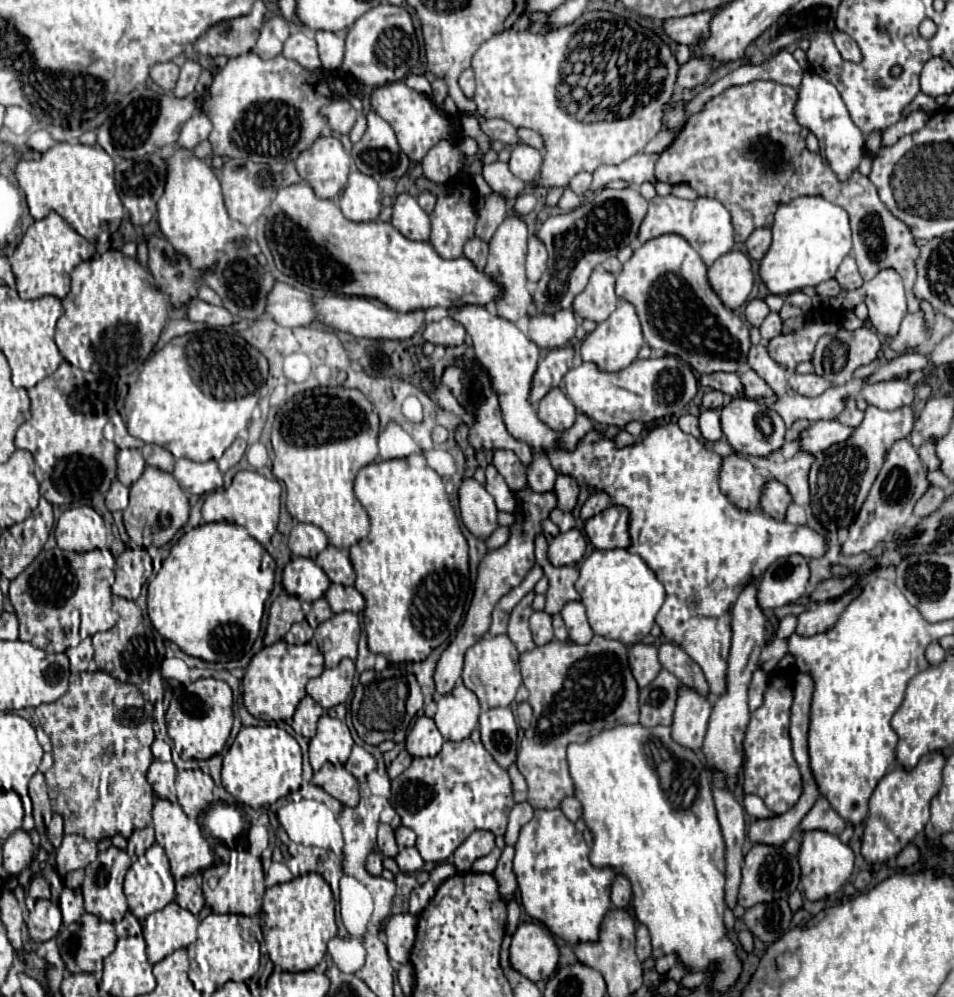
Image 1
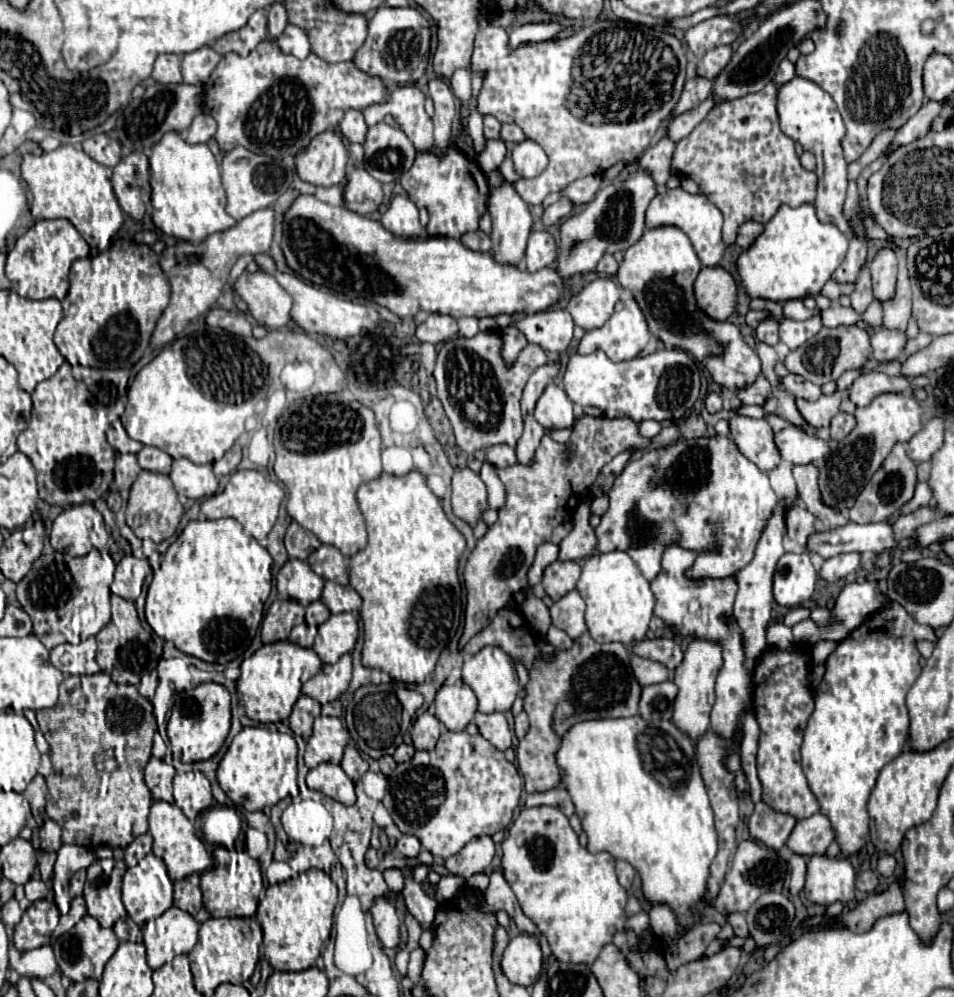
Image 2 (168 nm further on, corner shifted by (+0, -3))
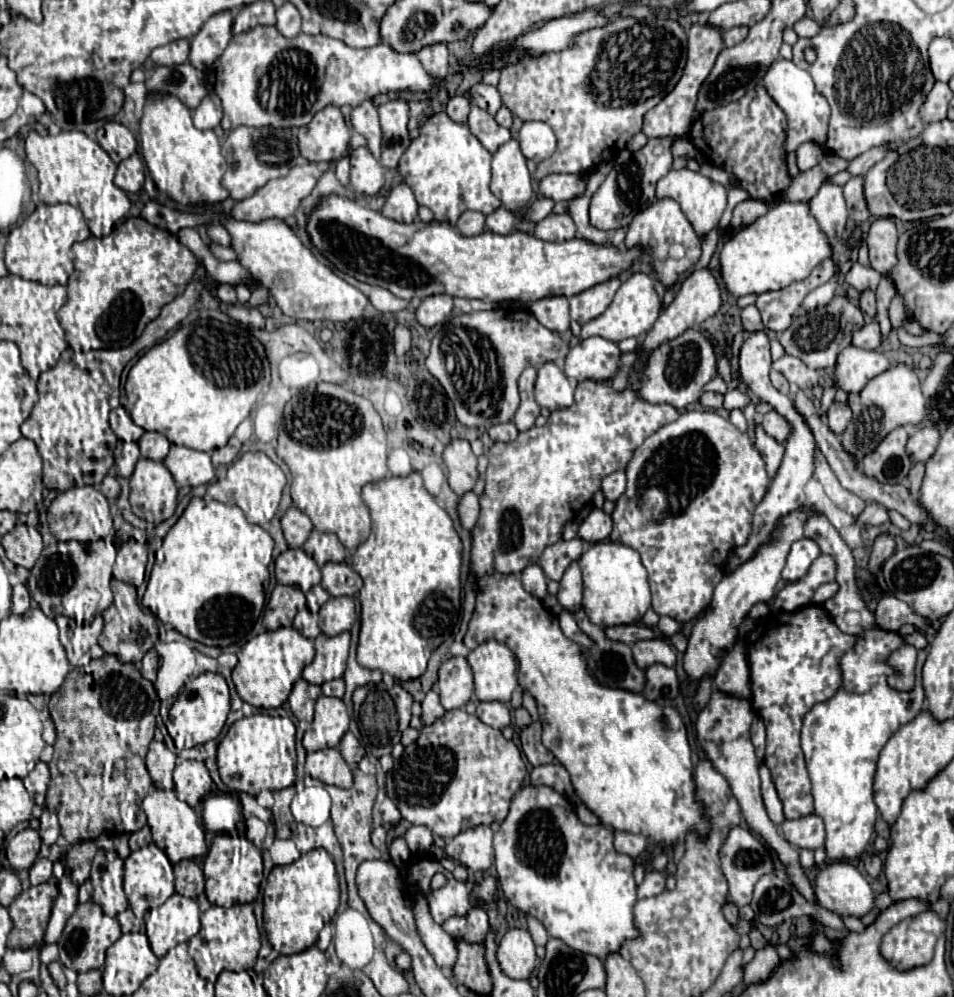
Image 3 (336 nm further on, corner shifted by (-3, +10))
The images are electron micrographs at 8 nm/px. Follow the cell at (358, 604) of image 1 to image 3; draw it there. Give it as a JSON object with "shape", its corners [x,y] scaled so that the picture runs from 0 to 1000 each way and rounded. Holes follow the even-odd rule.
{"shape":[[[342,564],[338,570],[338,590],[346,598],[371,598],[379,590],[379,580],[361,564]]]}

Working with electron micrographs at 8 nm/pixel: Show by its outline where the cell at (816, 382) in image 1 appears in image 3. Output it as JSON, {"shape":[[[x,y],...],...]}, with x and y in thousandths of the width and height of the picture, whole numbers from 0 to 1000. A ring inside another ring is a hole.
{"shape":[[[820,357],[818,361],[811,363],[811,369],[816,373],[820,373],[830,387],[834,389],[841,389],[841,391],[849,391],[857,385],[857,373],[847,369],[839,359],[832,359],[832,357]]]}

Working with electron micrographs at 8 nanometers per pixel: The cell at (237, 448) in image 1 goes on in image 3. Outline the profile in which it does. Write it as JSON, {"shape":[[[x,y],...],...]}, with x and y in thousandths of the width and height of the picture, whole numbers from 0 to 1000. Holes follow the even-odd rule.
{"shape":[[[243,437],[235,449],[229,449],[229,451],[224,451],[224,453],[222,453],[222,465],[224,465],[224,467],[241,465],[241,463],[249,457],[252,449],[254,449],[254,443],[252,443],[249,439],[245,439],[245,437]]]}

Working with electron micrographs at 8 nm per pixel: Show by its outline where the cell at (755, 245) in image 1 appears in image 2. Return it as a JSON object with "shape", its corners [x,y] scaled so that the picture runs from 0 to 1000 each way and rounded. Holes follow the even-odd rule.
{"shape":[[[783,222],[775,228],[775,236],[773,236],[773,246],[781,252],[789,246],[789,242],[800,234],[800,224],[794,222]]]}

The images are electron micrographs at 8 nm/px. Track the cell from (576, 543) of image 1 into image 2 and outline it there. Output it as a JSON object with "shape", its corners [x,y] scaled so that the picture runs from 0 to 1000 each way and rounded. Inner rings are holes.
{"shape":[[[609,505],[603,513],[603,527],[596,537],[586,545],[586,561],[588,563],[607,563],[619,557],[624,551],[624,535],[617,529],[617,505]]]}

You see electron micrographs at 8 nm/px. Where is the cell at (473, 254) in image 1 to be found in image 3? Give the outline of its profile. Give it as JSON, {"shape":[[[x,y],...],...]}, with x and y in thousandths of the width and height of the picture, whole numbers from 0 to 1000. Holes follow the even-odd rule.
{"shape":[[[488,211],[484,213],[484,217],[480,219],[480,231],[486,235],[486,237],[497,237],[497,235],[503,235],[507,231],[507,221],[509,217],[503,215],[503,213],[497,213],[497,211]]]}

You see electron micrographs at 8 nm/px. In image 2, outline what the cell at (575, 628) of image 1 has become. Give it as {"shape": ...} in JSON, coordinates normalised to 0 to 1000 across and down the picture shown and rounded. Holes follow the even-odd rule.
{"shape":[[[605,593],[594,595],[594,599],[582,603],[578,609],[580,627],[590,631],[599,641],[609,639],[615,633],[611,615],[613,615],[613,603]]]}

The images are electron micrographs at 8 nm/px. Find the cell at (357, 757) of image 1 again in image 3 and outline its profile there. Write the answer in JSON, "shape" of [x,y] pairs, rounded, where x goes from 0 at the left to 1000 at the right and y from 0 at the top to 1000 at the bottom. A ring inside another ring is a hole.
{"shape":[[[363,734],[363,736],[358,738],[354,752],[356,752],[358,760],[363,762],[363,766],[365,766],[367,770],[373,770],[375,764],[379,762],[379,758],[382,758],[382,750],[377,748],[377,744],[371,740],[369,734]]]}

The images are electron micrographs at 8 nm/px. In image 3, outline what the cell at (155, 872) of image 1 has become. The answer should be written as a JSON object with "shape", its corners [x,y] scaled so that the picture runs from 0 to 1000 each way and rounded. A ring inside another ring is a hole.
{"shape":[[[155,847],[130,863],[130,895],[143,921],[149,921],[157,911],[172,907],[182,897],[181,868],[164,847]]]}

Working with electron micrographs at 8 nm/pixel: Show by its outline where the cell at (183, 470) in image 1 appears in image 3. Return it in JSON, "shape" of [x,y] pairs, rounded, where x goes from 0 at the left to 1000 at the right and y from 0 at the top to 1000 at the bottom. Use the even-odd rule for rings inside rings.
{"shape":[[[178,447],[176,457],[172,459],[174,469],[182,477],[187,487],[212,487],[224,479],[224,467],[220,463],[220,455],[208,453],[195,447]]]}

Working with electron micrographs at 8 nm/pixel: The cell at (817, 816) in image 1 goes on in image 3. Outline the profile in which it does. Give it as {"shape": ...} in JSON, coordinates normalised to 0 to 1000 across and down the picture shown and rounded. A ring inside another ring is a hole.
{"shape":[[[849,816],[836,822],[822,822],[818,826],[818,832],[822,837],[822,841],[834,849],[834,851],[847,851],[847,853],[855,853],[860,849],[864,849],[864,824],[860,818]]]}

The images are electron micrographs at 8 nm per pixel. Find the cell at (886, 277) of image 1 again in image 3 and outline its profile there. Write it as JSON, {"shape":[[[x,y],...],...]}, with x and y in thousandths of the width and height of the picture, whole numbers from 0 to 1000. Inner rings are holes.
{"shape":[[[920,219],[914,223],[910,231],[910,255],[912,255],[912,267],[918,273],[929,275],[941,261],[939,261],[939,243],[941,243],[941,231],[935,219]]]}

